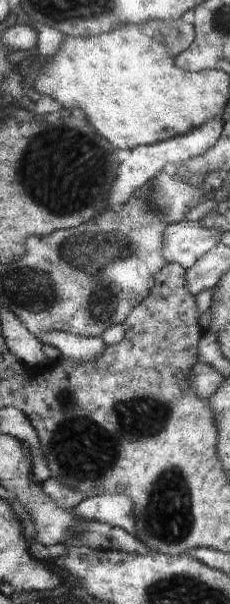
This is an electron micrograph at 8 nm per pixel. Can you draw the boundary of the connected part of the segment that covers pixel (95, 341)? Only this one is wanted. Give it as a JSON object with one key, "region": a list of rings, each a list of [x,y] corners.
{"region":[[[47,331],[38,338],[43,344],[57,348],[61,357],[85,362],[97,358],[106,345],[101,337],[74,335],[67,331]]]}

